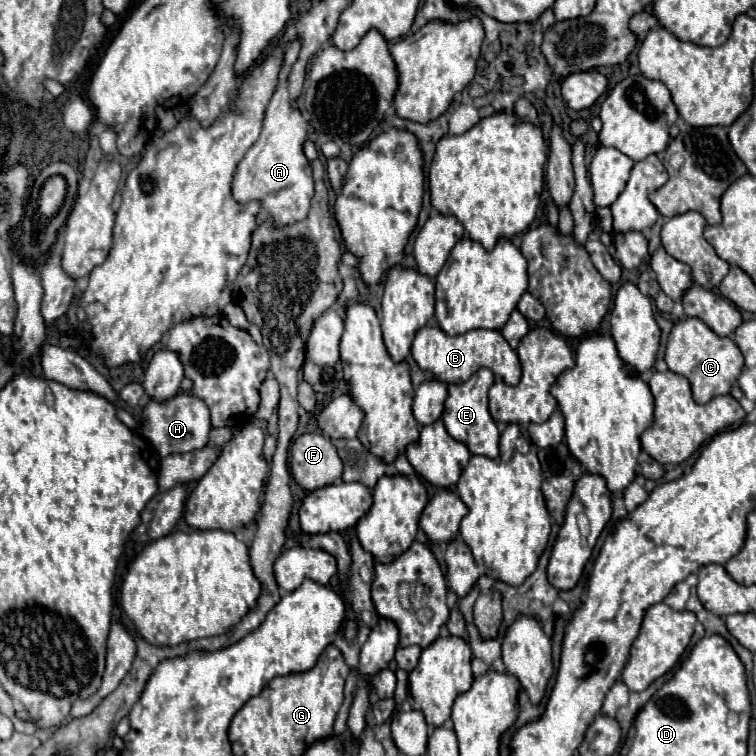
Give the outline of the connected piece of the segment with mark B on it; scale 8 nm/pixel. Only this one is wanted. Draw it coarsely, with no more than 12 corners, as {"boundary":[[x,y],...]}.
{"boundary":[[426,326],[412,356],[446,384],[480,368],[516,386],[518,354],[498,330],[446,336]]}

